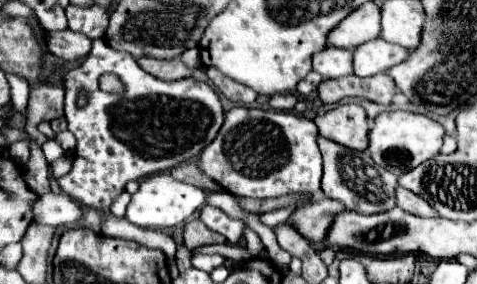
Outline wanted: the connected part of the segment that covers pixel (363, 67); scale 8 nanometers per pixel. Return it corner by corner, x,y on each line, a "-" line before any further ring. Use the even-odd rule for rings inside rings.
372,39
360,47
354,49
354,73
358,77
370,77
362,73
382,73
390,67
406,61
410,55
408,49
402,49
400,45
388,43
384,39

